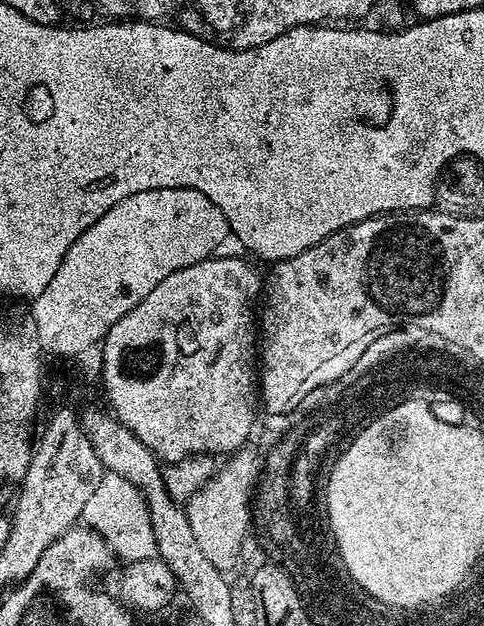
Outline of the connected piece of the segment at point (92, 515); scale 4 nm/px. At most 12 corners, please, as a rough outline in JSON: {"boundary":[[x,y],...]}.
{"boundary":[[102,473],[81,522],[126,563],[158,557],[148,506]]}

